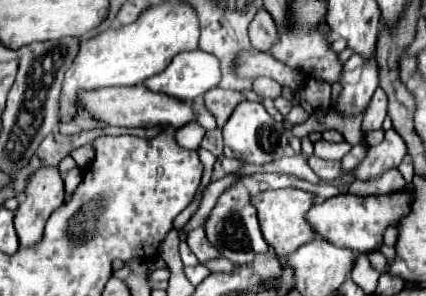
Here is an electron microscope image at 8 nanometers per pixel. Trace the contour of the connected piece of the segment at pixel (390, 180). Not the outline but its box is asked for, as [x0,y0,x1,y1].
[348,169,406,195]

